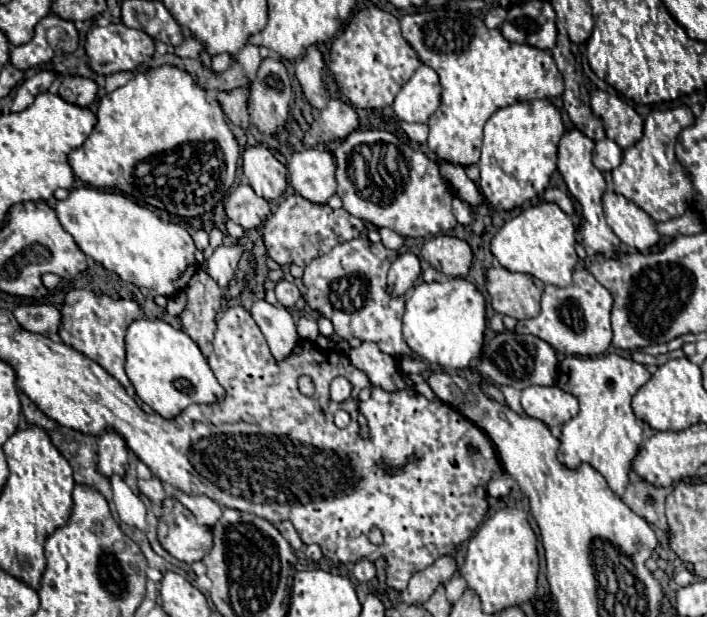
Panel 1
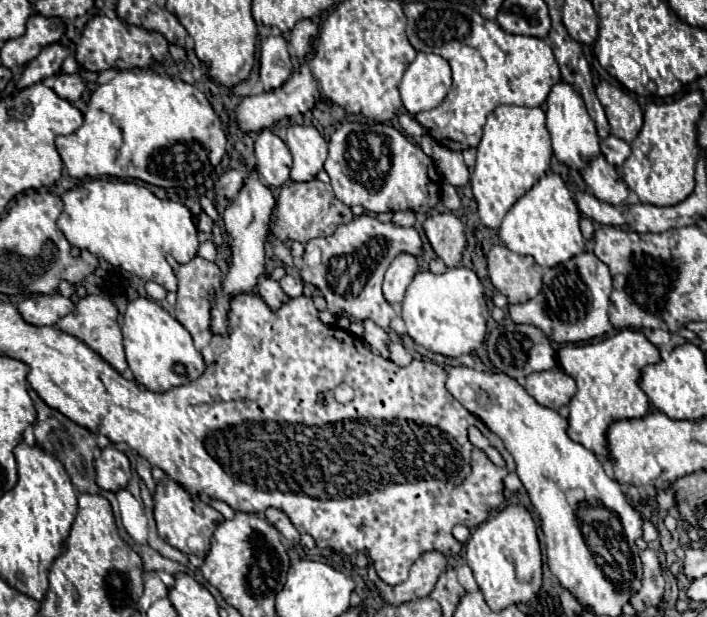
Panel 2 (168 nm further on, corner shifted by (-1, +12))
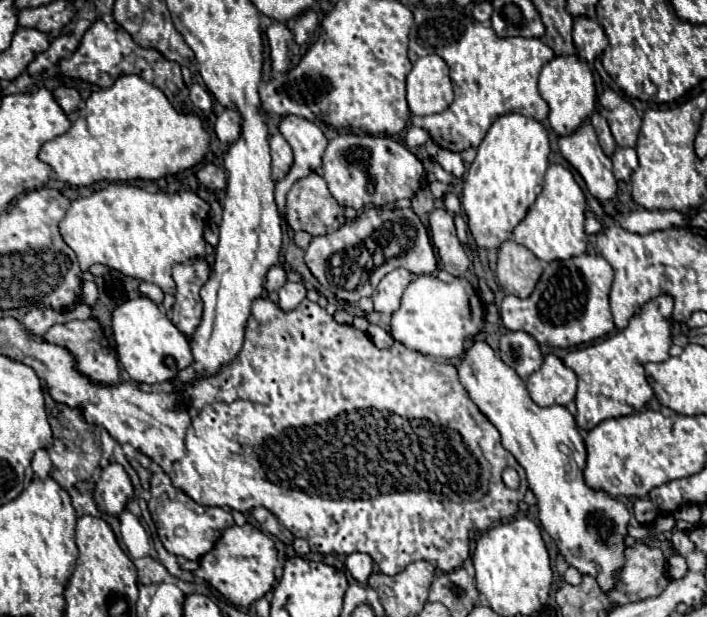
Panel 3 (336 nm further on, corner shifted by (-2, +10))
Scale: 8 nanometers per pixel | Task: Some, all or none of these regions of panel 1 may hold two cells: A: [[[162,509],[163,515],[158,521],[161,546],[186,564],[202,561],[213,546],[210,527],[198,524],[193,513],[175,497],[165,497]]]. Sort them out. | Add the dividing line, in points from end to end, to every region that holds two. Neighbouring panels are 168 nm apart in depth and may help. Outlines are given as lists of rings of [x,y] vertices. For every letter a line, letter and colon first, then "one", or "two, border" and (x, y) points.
A: one

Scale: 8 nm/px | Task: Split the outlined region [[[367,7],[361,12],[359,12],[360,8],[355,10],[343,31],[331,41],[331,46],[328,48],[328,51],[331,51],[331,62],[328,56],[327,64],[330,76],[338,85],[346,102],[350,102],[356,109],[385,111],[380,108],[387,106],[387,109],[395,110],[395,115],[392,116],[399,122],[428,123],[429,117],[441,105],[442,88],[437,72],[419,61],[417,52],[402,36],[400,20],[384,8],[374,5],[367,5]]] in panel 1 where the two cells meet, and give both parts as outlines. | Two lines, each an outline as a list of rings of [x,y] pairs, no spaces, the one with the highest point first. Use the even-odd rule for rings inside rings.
[[[367,5],[368,8],[355,10],[350,21],[345,25],[343,31],[338,37],[331,41],[328,51],[331,51],[331,62],[328,56],[328,70],[334,82],[346,102],[350,102],[356,109],[375,109],[385,111],[380,108],[391,108],[394,98],[405,82],[413,76],[422,62],[419,61],[417,52],[411,44],[402,36],[400,20],[393,14],[384,10],[384,8]]]
[[[421,64],[395,96],[390,108],[391,111],[395,110],[392,116],[399,122],[428,123],[429,117],[441,105],[441,94],[437,72]]]

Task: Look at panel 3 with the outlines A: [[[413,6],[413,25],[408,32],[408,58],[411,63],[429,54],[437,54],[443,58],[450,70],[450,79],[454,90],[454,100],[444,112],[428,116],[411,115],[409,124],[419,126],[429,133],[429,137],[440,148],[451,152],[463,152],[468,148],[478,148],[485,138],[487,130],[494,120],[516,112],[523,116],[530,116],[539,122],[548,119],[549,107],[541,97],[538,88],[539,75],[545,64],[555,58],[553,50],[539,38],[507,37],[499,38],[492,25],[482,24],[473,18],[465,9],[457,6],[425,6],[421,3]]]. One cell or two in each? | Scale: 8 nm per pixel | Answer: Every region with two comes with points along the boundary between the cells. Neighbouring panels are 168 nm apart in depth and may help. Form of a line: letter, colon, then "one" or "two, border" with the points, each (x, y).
A: one

